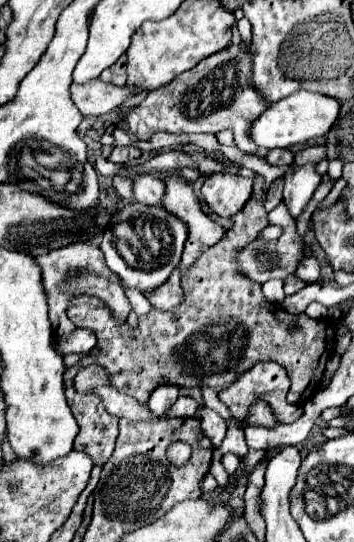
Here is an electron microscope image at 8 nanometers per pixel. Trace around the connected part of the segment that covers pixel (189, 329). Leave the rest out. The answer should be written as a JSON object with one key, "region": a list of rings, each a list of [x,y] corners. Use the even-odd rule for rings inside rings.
{"region":[[[260,174],[254,176],[254,190],[250,200],[246,202],[246,206],[234,216],[234,224],[230,230],[226,230],[224,238],[214,244],[212,248],[208,248],[198,260],[196,264],[190,268],[190,272],[186,276],[182,276],[182,288],[184,288],[184,302],[168,312],[162,310],[154,310],[150,312],[150,316],[140,316],[138,318],[138,328],[130,330],[128,324],[114,324],[114,318],[110,316],[110,310],[98,302],[94,296],[78,296],[72,298],[70,306],[68,306],[68,316],[70,320],[78,326],[78,328],[90,328],[96,338],[98,338],[98,354],[90,354],[84,356],[76,366],[66,370],[66,400],[72,408],[72,414],[80,426],[80,434],[76,436],[74,442],[74,450],[82,450],[90,456],[94,456],[94,464],[106,464],[112,450],[115,449],[116,439],[119,434],[118,419],[113,419],[105,407],[102,405],[100,398],[94,394],[82,394],[78,392],[74,386],[74,376],[90,366],[90,364],[100,364],[110,380],[110,384],[130,396],[134,396],[140,404],[146,404],[146,396],[150,394],[150,390],[154,390],[154,386],[162,384],[162,382],[172,382],[178,386],[212,386],[216,390],[222,390],[226,386],[230,386],[242,372],[246,372],[248,368],[252,368],[258,360],[274,360],[278,364],[282,364],[288,372],[288,378],[292,382],[290,392],[288,392],[288,402],[290,404],[302,404],[306,402],[310,396],[314,396],[314,392],[320,388],[320,380],[324,376],[324,366],[328,356],[334,352],[334,334],[336,334],[336,326],[330,320],[312,320],[306,314],[290,314],[286,312],[282,306],[270,304],[260,290],[260,284],[250,280],[248,276],[240,274],[238,262],[236,262],[236,254],[248,246],[250,242],[256,240],[258,232],[268,224],[268,214],[264,210],[264,178]],[[288,326],[298,326],[298,332],[292,336],[288,334]]]}

